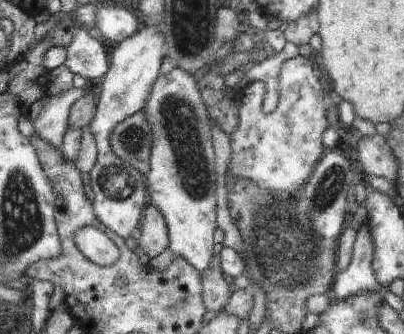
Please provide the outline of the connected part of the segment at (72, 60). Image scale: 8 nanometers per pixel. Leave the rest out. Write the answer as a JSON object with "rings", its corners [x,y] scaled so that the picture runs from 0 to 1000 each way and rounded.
{"rings":[[[186,63],[183,108],[163,147],[161,195],[186,225],[200,225],[220,251],[257,231],[270,207],[270,138],[230,114]]]}

